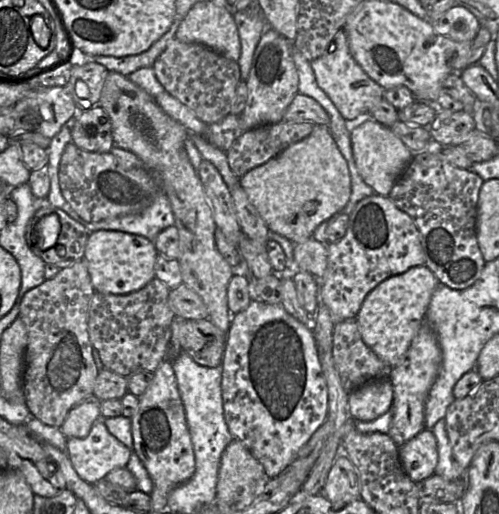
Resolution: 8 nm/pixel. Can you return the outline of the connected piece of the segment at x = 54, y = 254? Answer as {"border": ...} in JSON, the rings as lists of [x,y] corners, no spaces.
{"border":[[[45,202],[35,213],[32,219],[32,228],[41,217],[51,213],[57,214],[61,223],[56,244],[45,251],[40,250],[34,244],[32,245],[29,240],[28,245],[46,264],[53,264],[59,269],[63,269],[83,259],[90,232],[64,211],[51,206],[48,202]]]}

